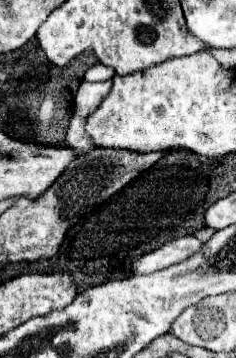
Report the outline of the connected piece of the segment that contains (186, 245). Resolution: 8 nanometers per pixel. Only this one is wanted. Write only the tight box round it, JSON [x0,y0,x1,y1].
[132,236,204,274]

